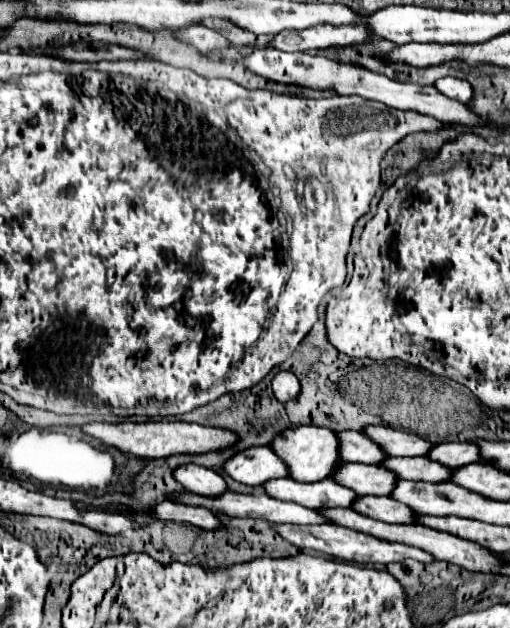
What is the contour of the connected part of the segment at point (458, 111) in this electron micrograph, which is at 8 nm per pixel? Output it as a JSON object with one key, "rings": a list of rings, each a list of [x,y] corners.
{"rings":[[[258,47],[258,49],[252,49],[250,55],[242,57],[240,63],[246,65],[246,69],[250,69],[252,73],[262,75],[264,79],[270,79],[276,83],[300,85],[300,87],[308,87],[308,89],[332,89],[338,95],[360,95],[364,99],[384,103],[392,109],[410,109],[410,111],[430,115],[442,123],[452,123],[452,121],[462,123],[462,125],[478,125],[480,123],[480,119],[476,119],[476,115],[472,115],[462,103],[440,95],[434,87],[400,83],[400,81],[388,79],[386,75],[378,75],[378,73],[374,73],[362,65],[332,61],[324,55],[286,53],[286,51],[278,51],[274,47]]]}

